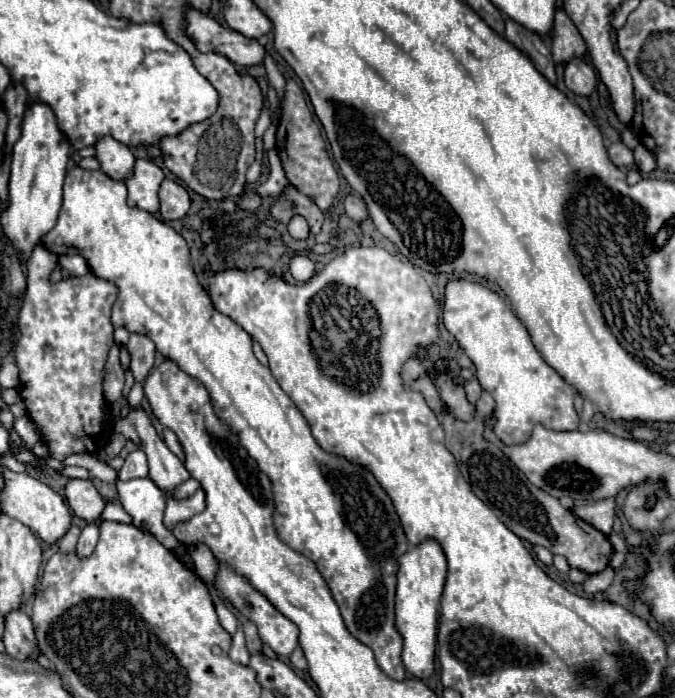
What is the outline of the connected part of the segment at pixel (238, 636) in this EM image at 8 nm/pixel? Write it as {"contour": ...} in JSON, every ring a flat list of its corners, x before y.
{"contour":[[238,630,234,636,232,636,232,646,230,646,230,658,238,664,248,664,250,660,250,654,246,650,246,644,244,644,244,632]]}

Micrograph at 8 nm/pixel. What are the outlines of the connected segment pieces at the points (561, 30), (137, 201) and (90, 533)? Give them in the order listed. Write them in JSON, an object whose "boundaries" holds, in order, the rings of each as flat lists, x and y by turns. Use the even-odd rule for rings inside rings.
{"boundaries":[[[556,8,554,14,554,26,548,34,552,56,558,64,566,64,570,58,584,58,586,44,578,32,578,28,572,24,572,20,566,16,564,10]],[[146,158,134,162,132,174,124,180,128,188,128,204,146,212,158,212,158,186,164,180,164,172]],[[88,524,88,526,82,530,80,540,78,540,74,552,76,552,78,558,88,558,88,556,94,552,96,544,98,544,98,524]]]}

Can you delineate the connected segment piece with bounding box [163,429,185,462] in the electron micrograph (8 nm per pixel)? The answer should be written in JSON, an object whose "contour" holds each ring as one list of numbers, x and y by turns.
{"contour":[[165,429,163,435,167,447,184,462,185,455,175,433,170,429]]}

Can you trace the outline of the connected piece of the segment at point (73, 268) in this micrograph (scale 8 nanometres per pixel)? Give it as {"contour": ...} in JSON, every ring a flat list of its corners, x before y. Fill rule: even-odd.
{"contour":[[74,254,74,256,60,256,58,262,60,262,62,268,66,268,72,276,82,276,82,274,86,274,86,272,90,270,90,268,88,268,88,262,86,262,82,256,78,256,78,254]]}

